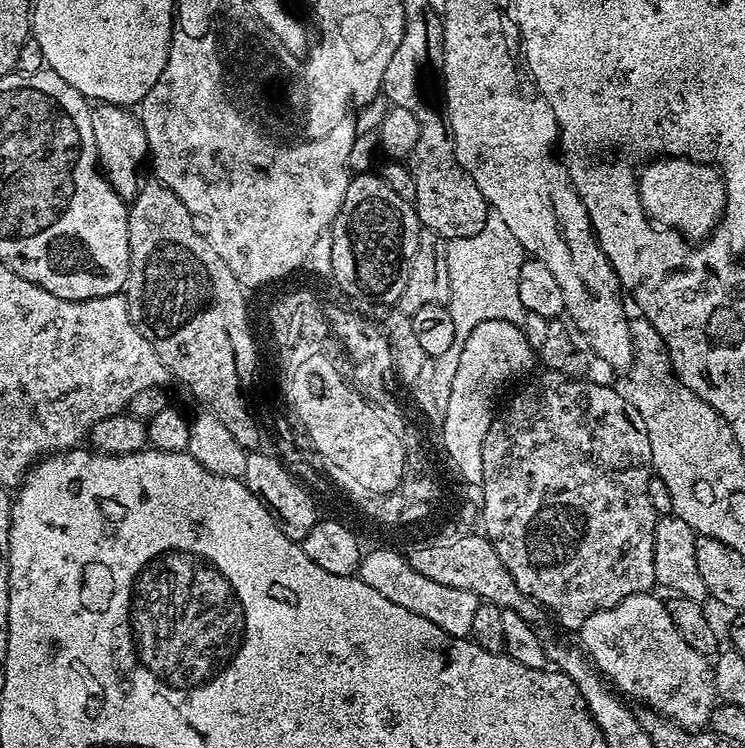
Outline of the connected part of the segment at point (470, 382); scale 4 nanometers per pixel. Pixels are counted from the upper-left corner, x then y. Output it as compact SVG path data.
M505 320L482 322L460 344L458 370L454 373L454 387L450 402L442 414L444 420L443 451L453 459L459 479L468 484L483 485L482 442L490 430L496 408L496 395L515 376L528 372L534 364L534 344L524 337L525 329Z

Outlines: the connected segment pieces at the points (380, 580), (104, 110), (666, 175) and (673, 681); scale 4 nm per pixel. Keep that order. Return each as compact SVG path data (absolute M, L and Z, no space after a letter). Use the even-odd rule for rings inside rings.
M372 548L368 552L367 549L361 555L358 575L362 582L366 582L366 586L378 590L378 594L394 602L394 606L403 606L410 610L410 614L418 614L421 618L426 618L426 622L434 622L434 626L446 630L446 634L471 637L470 626L474 623L474 613L482 602L480 596L470 594L470 590L454 590L454 586L442 586L442 582L434 582L426 574L414 570L403 551Z
M97 103L91 109L91 113L90 126L94 130L96 158L104 177L125 202L130 202L140 189L142 183L140 167L143 164L145 167L148 156L146 130L142 126L139 115L131 107L122 104Z
M656 158L645 164L648 165L639 169L636 182L645 217L683 234L692 242L711 236L716 223L724 216L726 202L726 186L719 167L679 158Z
M639 592L614 606L592 612L590 618L582 622L578 636L579 647L617 693L625 697L633 696L634 699L640 700L636 702L654 712L660 712L676 724L681 724L683 728L700 730L707 725L718 700L709 657L694 650L681 634L678 634L678 627L671 621L665 601L661 598L659 600L656 594Z

